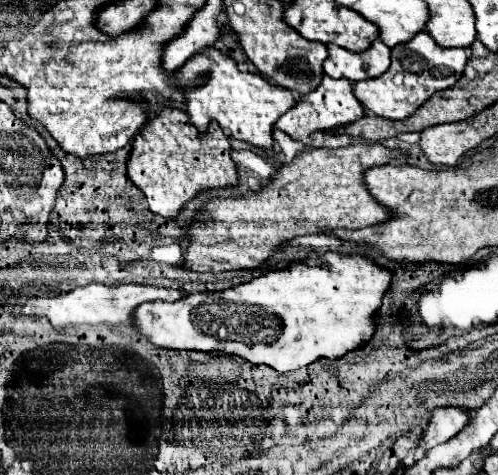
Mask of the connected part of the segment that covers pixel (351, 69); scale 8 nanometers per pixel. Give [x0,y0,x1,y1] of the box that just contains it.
[323,40,391,82]

